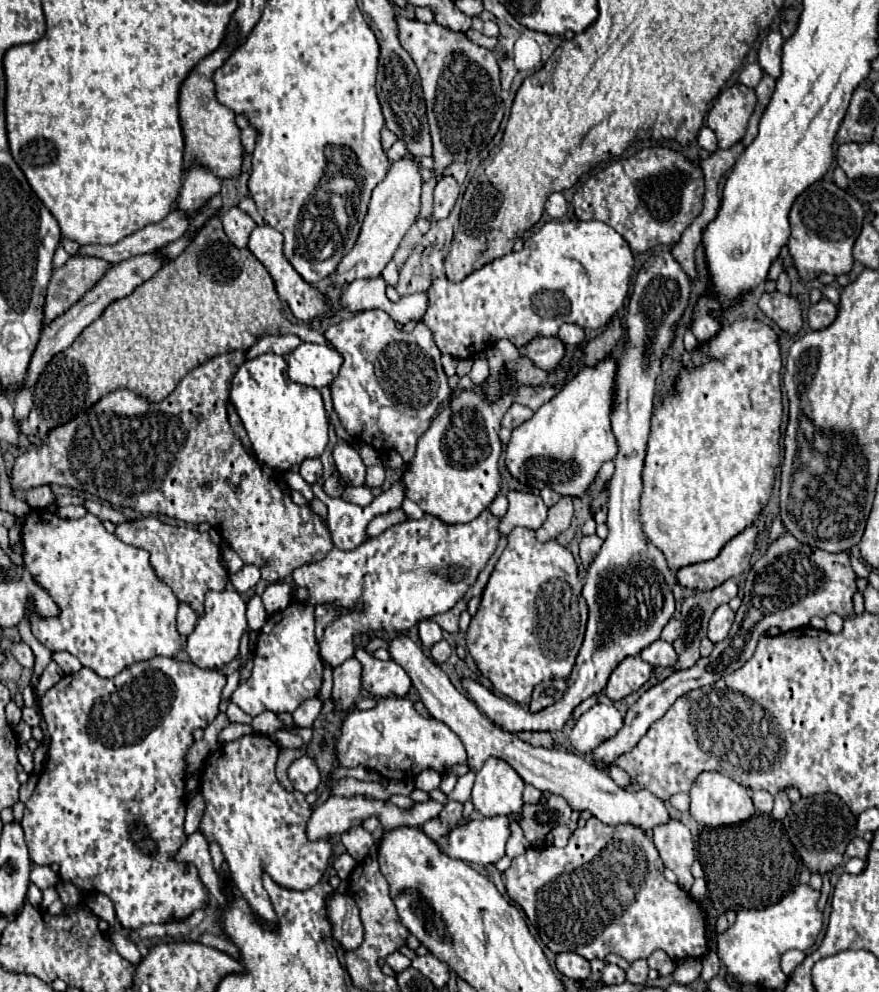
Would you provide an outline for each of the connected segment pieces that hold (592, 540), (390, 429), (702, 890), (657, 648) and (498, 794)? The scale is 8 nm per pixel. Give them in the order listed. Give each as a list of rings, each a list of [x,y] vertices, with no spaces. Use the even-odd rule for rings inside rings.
[[[583,535],[581,543],[579,543],[579,549],[581,549],[579,555],[581,555],[581,561],[583,561],[585,567],[589,567],[591,559],[593,559],[593,555],[599,551],[601,543],[603,543],[603,539],[599,539],[597,535]]]
[[[371,309],[331,325],[325,331],[325,337],[335,345],[335,349],[343,357],[343,365],[335,381],[329,385],[333,405],[343,427],[349,435],[371,445],[377,453],[385,455],[389,451],[397,451],[403,457],[403,461],[409,463],[415,455],[417,439],[427,431],[439,405],[447,403],[453,393],[447,385],[447,375],[441,367],[441,353],[433,343],[431,331],[425,323],[419,321],[411,333],[403,333],[401,329],[397,329],[395,321],[385,311]]]
[[[705,878],[695,879],[695,883],[693,883],[691,887],[691,897],[693,899],[697,899],[697,901],[701,901],[701,899],[705,899],[707,895],[707,881]]]
[[[653,641],[649,647],[645,647],[641,651],[641,659],[647,661],[649,665],[661,665],[661,667],[673,667],[673,663],[677,661],[677,653],[675,649],[667,643],[667,641]]]
[[[491,757],[479,769],[471,801],[483,817],[517,813],[523,807],[525,781],[503,759]]]

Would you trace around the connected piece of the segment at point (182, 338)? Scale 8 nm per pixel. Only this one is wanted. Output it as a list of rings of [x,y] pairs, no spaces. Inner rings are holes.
[[[213,217],[179,257],[165,263],[131,295],[113,301],[97,321],[83,329],[71,347],[57,353],[47,363],[35,385],[33,409],[19,429],[25,435],[43,439],[51,429],[65,425],[79,413],[85,413],[91,405],[115,389],[129,389],[151,403],[159,403],[191,369],[203,365],[207,359],[231,351],[247,351],[261,337],[287,334],[297,335],[303,342],[325,343],[333,347],[323,333],[315,333],[311,328],[293,324],[283,317],[273,279],[263,263],[249,249],[237,249],[227,239],[221,221]]]

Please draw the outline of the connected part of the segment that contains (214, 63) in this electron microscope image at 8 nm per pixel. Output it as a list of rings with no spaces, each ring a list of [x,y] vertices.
[[[229,29],[219,49],[203,57],[181,83],[179,119],[181,119],[183,137],[185,137],[185,155],[183,155],[185,171],[191,169],[191,165],[199,165],[199,167],[209,169],[219,179],[237,177],[241,171],[241,161],[243,161],[243,147],[241,147],[241,137],[239,137],[241,131],[235,125],[235,113],[215,99],[215,85],[211,81],[213,71],[225,63],[225,59],[233,53],[233,49],[235,49],[235,29]]]

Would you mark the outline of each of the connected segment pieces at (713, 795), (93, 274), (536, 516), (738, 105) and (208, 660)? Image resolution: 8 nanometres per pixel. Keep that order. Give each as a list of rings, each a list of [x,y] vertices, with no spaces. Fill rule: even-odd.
[[[717,771],[713,773],[701,773],[693,787],[691,787],[691,817],[707,827],[719,827],[719,825],[733,825],[739,821],[745,821],[753,815],[753,801],[745,787],[741,787],[737,781],[733,781],[727,775],[721,775]]]
[[[73,255],[63,267],[55,269],[47,289],[45,323],[53,321],[77,303],[107,273],[109,267],[111,263],[105,259]]]
[[[509,491],[507,499],[509,499],[509,509],[499,525],[501,535],[509,535],[515,527],[537,529],[547,519],[547,505],[539,495]]]
[[[733,83],[717,95],[705,123],[717,135],[719,149],[729,149],[743,139],[747,121],[755,109],[755,101],[755,89],[741,83]]]
[[[209,591],[205,597],[205,615],[199,617],[195,631],[187,637],[185,651],[189,653],[191,661],[201,669],[217,669],[221,671],[227,663],[231,663],[241,645],[241,637],[247,631],[247,617],[245,617],[247,603],[241,599],[237,591]]]

